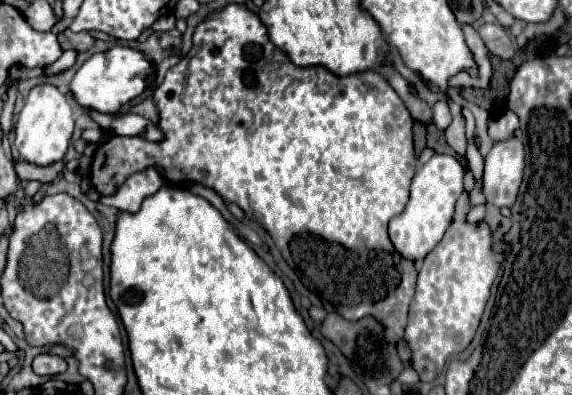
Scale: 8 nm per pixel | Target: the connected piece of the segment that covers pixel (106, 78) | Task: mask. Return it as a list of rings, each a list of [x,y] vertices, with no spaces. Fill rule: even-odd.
[[[113,45],[107,51],[93,53],[79,67],[69,87],[83,107],[91,107],[103,113],[115,113],[123,103],[127,103],[127,99],[139,97],[147,89],[149,77],[155,77],[155,75],[157,75],[157,67],[145,57],[143,51],[133,47]]]

